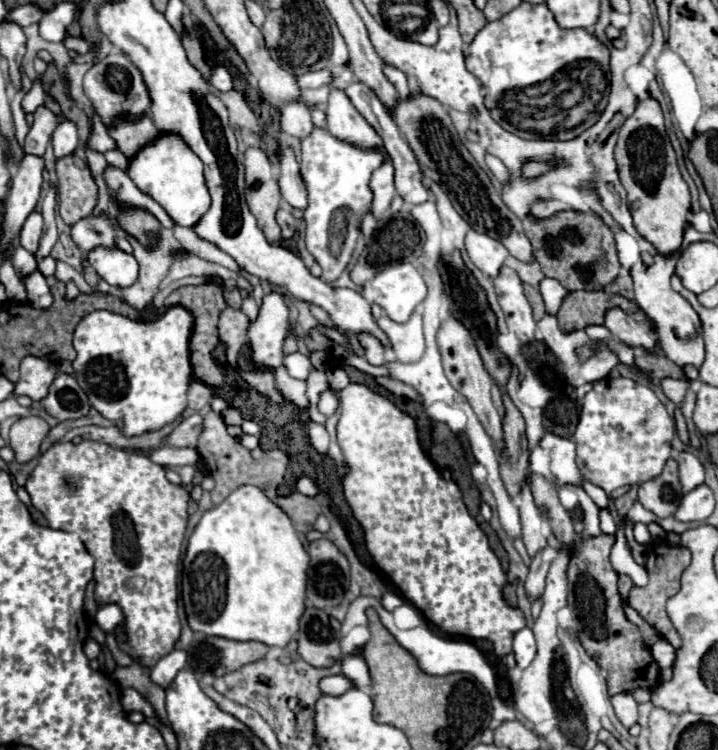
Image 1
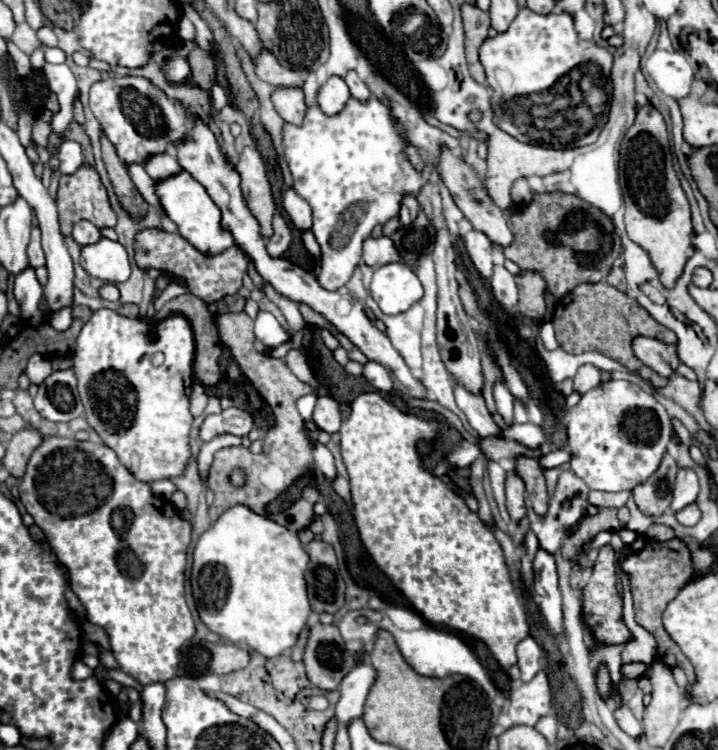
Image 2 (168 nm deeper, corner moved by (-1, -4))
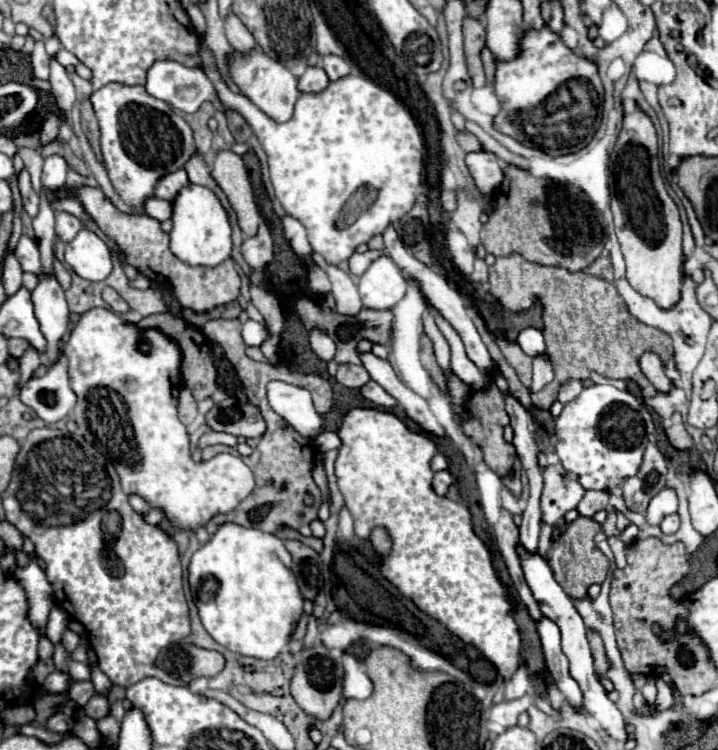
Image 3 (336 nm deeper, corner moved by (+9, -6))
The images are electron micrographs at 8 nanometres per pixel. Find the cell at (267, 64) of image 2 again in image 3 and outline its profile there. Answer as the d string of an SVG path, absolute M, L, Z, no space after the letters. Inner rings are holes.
M228 14L224 20L224 28L226 28L226 38L232 44L234 50L238 52L248 52L252 48L256 48L258 44L254 42L254 36L246 30L246 26L240 22L240 18L236 14Z

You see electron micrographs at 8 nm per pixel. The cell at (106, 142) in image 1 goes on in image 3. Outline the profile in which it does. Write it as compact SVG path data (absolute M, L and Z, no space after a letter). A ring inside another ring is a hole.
M160 198L146 200L144 210L146 210L148 216L152 216L152 218L156 218L160 222L164 222L164 220L168 220L172 216L172 204L166 202L166 200L160 200Z

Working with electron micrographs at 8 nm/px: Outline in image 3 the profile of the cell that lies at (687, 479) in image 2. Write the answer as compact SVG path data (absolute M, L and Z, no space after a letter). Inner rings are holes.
M664 488L660 490L648 504L644 516L646 516L646 522L650 526L658 526L666 516L674 514L678 508L678 500L676 500L676 492L672 488Z

